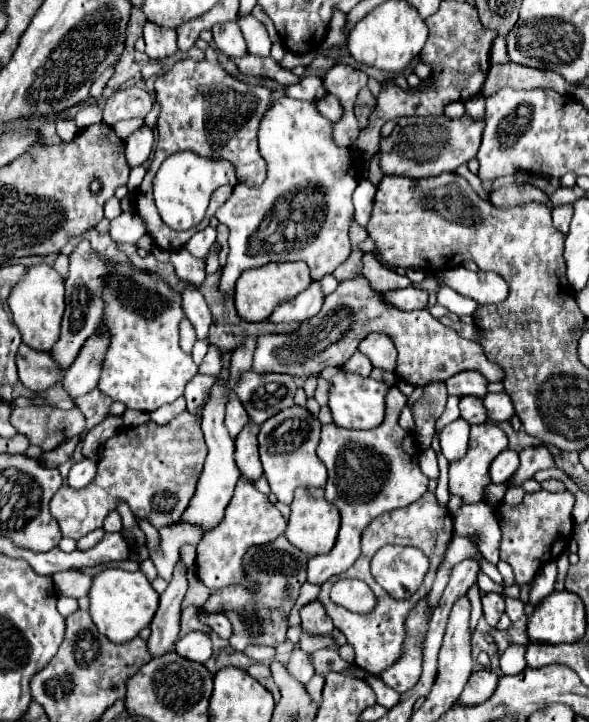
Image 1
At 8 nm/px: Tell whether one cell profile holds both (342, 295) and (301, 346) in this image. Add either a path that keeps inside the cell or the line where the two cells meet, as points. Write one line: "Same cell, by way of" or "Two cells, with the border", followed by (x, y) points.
Same cell, by way of (318, 320)

